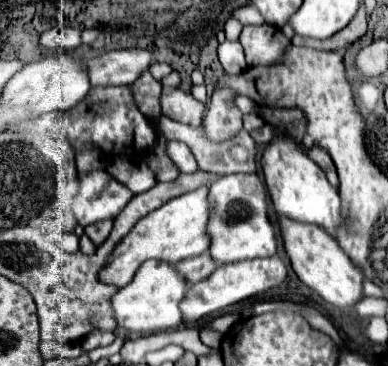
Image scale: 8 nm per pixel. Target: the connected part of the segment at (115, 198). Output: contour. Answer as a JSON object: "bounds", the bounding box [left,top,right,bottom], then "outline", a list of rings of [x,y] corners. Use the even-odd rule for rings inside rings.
{"bounds":[72,170,134,226],"outline":[[[104,170],[80,176],[80,190],[72,202],[74,216],[80,226],[90,226],[104,218],[116,218],[134,194],[108,176]]]}

